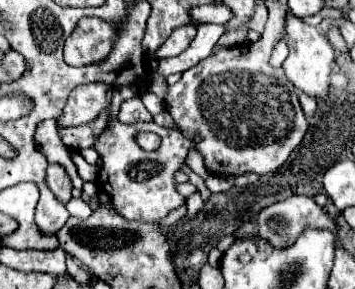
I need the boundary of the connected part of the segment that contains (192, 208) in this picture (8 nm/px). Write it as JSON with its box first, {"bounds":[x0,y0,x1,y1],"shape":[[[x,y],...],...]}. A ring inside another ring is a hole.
{"bounds":[183,193,203,221],"shape":[[[193,193],[189,199],[187,199],[187,215],[185,215],[185,219],[183,221],[187,221],[187,219],[193,219],[199,211],[203,209],[203,201],[201,201],[201,195],[199,193]]]}

